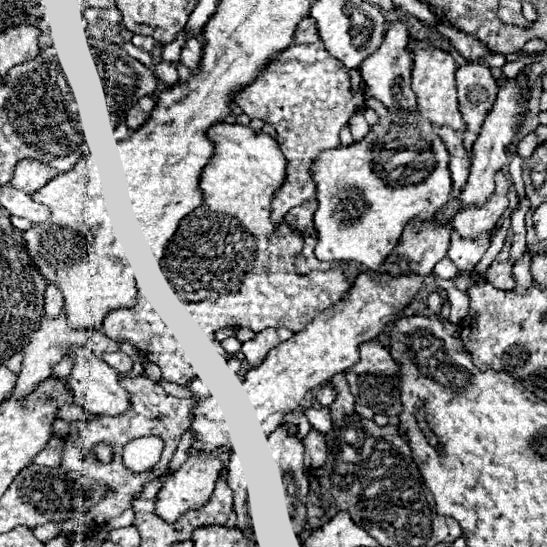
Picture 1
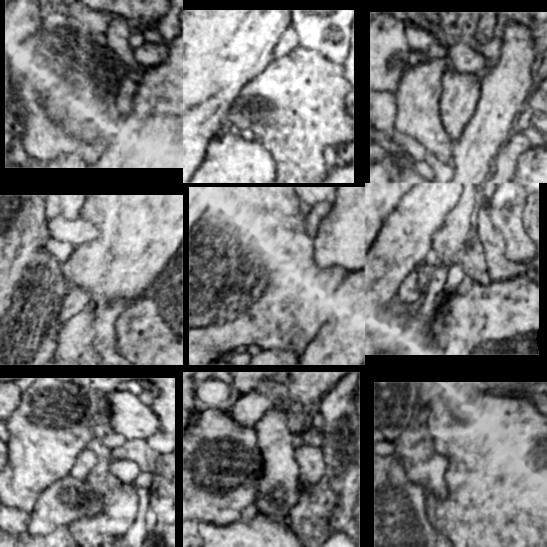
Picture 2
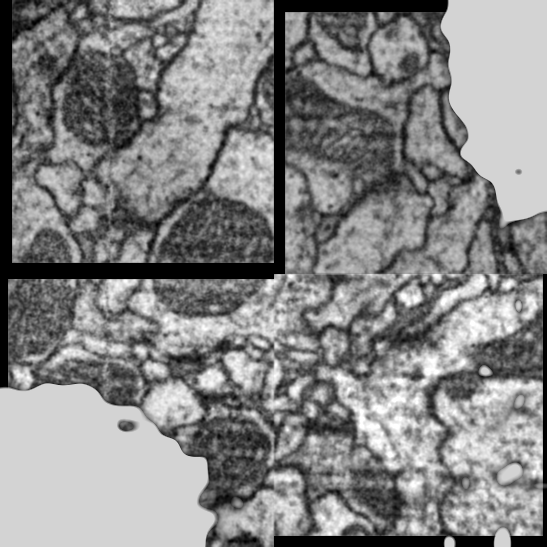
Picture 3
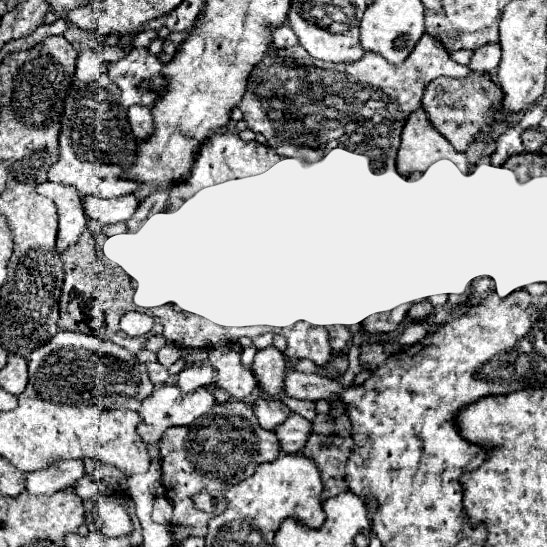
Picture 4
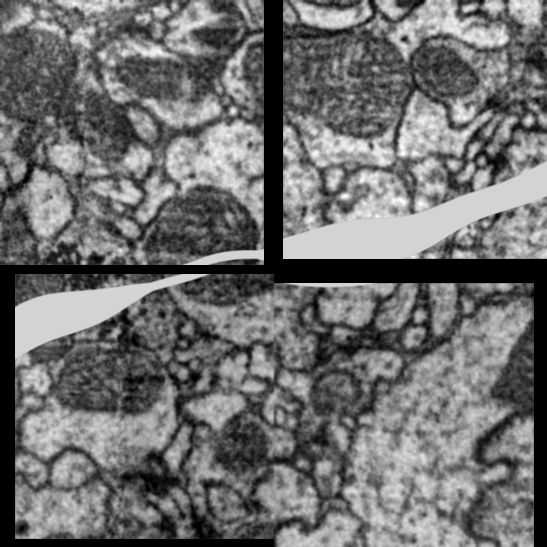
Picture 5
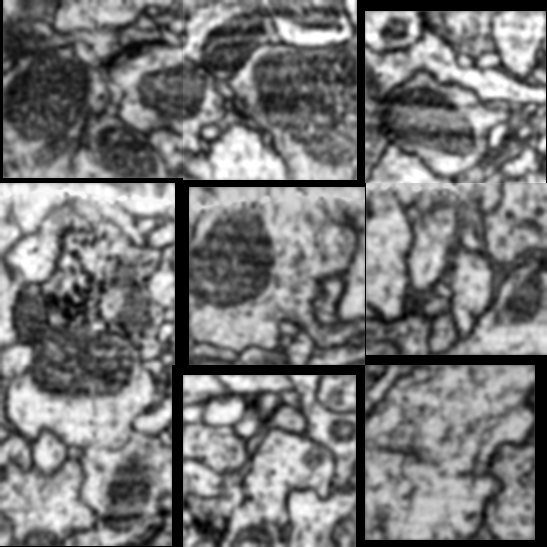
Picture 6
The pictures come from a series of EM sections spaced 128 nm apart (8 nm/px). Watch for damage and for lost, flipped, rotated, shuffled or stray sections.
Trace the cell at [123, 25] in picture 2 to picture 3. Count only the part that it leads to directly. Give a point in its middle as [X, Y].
[147, 68]

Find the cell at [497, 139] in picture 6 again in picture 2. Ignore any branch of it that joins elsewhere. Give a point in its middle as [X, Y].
[418, 115]

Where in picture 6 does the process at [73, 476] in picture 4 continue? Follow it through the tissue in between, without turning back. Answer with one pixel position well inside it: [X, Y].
[49, 453]

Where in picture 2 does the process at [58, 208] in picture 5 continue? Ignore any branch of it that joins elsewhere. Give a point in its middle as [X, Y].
[69, 200]

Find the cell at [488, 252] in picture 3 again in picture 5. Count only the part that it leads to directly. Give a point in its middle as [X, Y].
[444, 291]

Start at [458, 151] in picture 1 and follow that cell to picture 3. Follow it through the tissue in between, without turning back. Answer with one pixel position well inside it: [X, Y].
[440, 190]

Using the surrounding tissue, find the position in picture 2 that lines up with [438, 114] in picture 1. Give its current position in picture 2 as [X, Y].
[424, 121]

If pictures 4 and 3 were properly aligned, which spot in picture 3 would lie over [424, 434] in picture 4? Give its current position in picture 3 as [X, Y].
[419, 422]

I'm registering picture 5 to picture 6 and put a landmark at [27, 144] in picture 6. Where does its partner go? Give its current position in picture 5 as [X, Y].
[19, 126]

